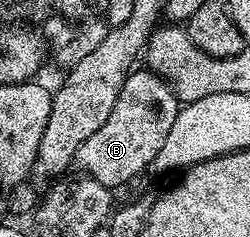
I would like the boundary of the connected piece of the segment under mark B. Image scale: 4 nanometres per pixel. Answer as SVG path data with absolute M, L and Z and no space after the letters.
M150 69L139 70L132 70L125 85L121 85L121 93L117 93L117 101L105 125L101 125L75 154L75 163L86 178L101 181L101 185L112 189L118 189L122 183L150 168L181 108L178 97L162 77Z

